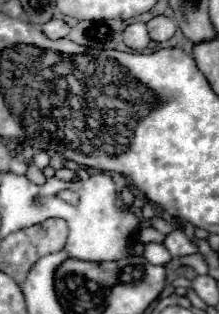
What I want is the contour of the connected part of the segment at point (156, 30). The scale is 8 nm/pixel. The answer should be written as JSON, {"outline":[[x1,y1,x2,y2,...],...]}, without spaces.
{"outline":[[154,17,146,23,146,27,148,27,148,33,150,33,150,39,156,41,156,43,158,41,168,41,178,29,176,21,168,19,168,17]]}

